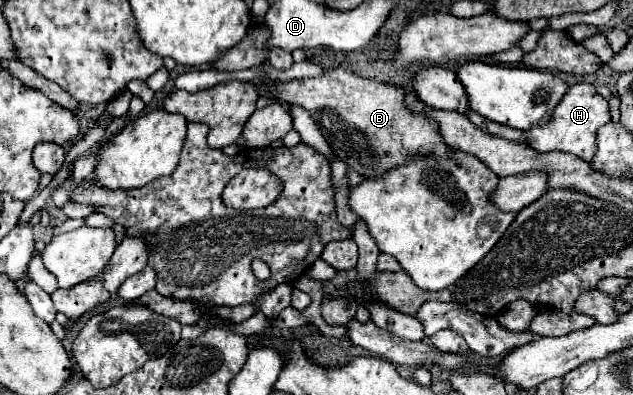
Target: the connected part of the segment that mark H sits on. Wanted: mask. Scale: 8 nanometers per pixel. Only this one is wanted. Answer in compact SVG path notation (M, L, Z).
M578 83L568 89L568 93L562 97L562 103L558 103L548 123L532 127L532 131L526 131L526 143L530 143L530 147L540 153L564 151L578 155L584 161L592 161L592 157L596 155L596 131L608 121L610 111L606 99L600 97L590 83Z

